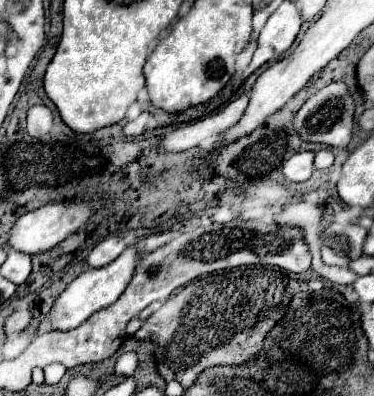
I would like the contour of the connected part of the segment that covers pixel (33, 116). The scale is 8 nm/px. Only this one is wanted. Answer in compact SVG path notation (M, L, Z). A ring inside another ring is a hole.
M34 105L28 109L26 131L30 137L40 137L52 129L52 111L46 105Z

